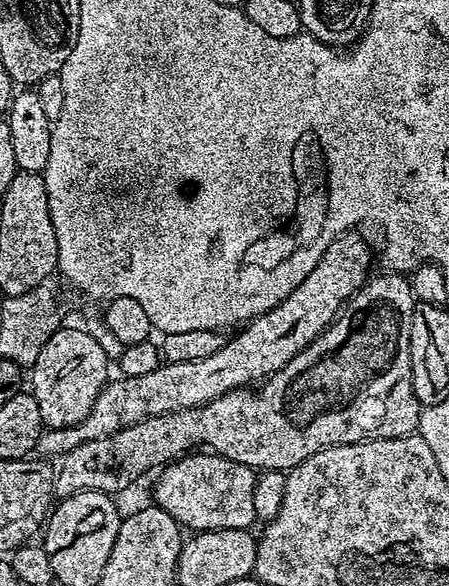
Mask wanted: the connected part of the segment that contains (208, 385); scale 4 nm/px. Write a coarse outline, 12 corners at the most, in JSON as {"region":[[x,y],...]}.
{"region":[[337,237],[288,299],[208,359],[111,380],[58,459],[149,417],[197,409],[280,371],[371,276],[367,238]]}

